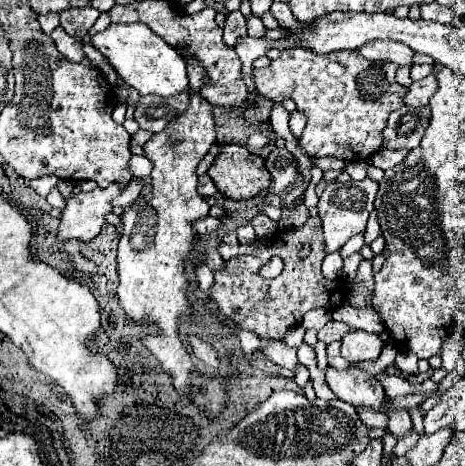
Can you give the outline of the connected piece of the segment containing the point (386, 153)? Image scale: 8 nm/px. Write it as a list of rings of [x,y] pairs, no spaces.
[[[381,150],[381,152],[377,152],[375,154],[375,166],[377,168],[381,168],[381,170],[387,170],[387,168],[393,168],[393,166],[397,166],[405,156],[407,156],[409,152],[407,150]]]

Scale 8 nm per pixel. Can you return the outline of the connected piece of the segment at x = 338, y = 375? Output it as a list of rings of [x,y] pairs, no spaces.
[[[327,368],[325,380],[329,388],[343,400],[353,406],[369,406],[373,410],[379,410],[385,390],[375,380],[371,372],[359,370],[359,368],[347,368],[345,372],[337,372],[333,368]]]

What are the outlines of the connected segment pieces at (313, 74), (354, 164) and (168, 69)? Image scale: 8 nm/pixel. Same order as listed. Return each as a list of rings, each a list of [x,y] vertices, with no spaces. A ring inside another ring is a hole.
[[[285,48],[267,68],[253,70],[253,80],[261,96],[273,102],[291,98],[307,116],[299,144],[309,156],[365,160],[381,148],[381,132],[389,114],[403,106],[401,98],[407,88],[395,82],[395,70],[397,64],[371,62],[357,50],[319,56],[301,48]]]
[[[351,161],[345,170],[352,180],[359,181],[367,177],[367,168],[368,164],[365,161]]]
[[[109,24],[103,32],[97,32],[91,36],[91,44],[111,62],[111,66],[117,70],[121,80],[135,88],[139,94],[159,94],[159,96],[173,96],[179,92],[185,92],[187,88],[187,68],[181,54],[169,46],[163,38],[157,38],[145,24]]]

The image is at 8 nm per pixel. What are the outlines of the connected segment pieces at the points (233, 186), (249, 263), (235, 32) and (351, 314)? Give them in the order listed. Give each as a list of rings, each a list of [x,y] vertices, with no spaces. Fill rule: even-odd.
[[[221,144],[207,174],[217,190],[233,200],[253,198],[271,184],[263,158],[247,152],[247,148],[239,144]]]
[[[309,216],[307,222],[297,230],[289,232],[277,230],[267,240],[267,248],[225,260],[225,266],[213,274],[215,284],[211,288],[209,300],[217,304],[223,318],[231,320],[235,326],[243,330],[257,334],[261,340],[259,350],[265,350],[265,346],[271,340],[281,340],[289,328],[297,326],[305,312],[313,308],[335,310],[341,304],[341,298],[347,294],[347,290],[343,290],[345,288],[343,280],[325,280],[321,276],[323,258],[325,258],[325,242],[321,234],[321,220],[317,216]],[[305,242],[311,244],[311,254],[307,260],[299,260],[299,252]],[[271,256],[279,256],[285,268],[283,274],[279,274],[277,278],[265,280],[257,274],[257,270]]]
[[[235,10],[235,12],[227,12],[225,16],[225,26],[223,26],[223,40],[227,46],[235,46],[235,42],[239,38],[247,36],[247,24],[245,24],[245,16]]]
[[[365,306],[365,308],[337,308],[335,310],[335,320],[345,322],[345,324],[357,328],[357,330],[373,332],[373,334],[381,334],[385,330],[381,314],[373,306]]]

